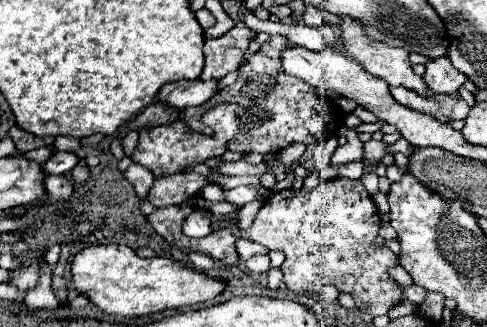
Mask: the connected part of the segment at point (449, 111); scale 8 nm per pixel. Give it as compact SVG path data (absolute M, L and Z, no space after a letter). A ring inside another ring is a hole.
M391 86L393 98L417 112L431 114L439 122L453 122L453 120L463 120L469 112L467 102L455 92L455 94L431 94L431 96L421 96L415 90L409 90L405 86Z

